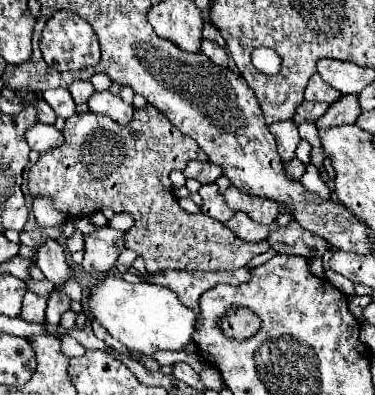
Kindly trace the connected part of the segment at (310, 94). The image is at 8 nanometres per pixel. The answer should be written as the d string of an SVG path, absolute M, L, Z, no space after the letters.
M317 73L309 79L309 85L305 89L305 101L323 101L323 103L335 103L341 97L337 89L327 85Z

